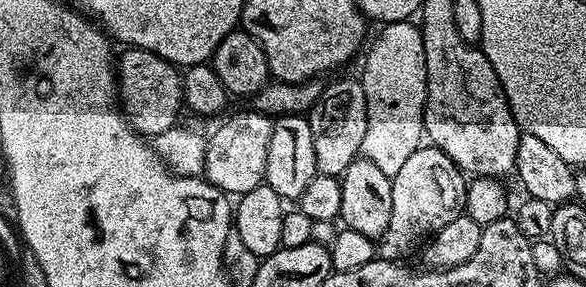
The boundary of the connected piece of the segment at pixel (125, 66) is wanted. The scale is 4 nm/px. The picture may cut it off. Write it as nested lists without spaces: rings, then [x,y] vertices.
[[[125,49],[115,63],[119,99],[133,128],[139,135],[155,137],[167,133],[167,129],[178,126],[177,114],[183,111],[181,97],[182,72],[174,64],[153,51]]]

